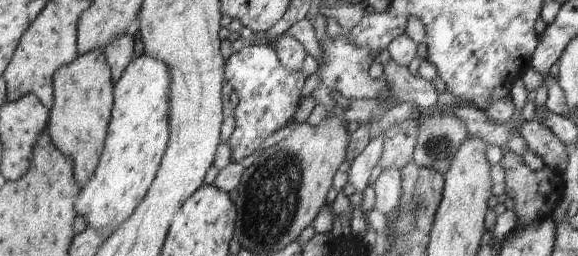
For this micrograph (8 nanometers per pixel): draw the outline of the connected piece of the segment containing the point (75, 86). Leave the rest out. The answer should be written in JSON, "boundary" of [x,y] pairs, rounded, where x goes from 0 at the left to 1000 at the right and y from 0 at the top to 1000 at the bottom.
{"boundary":[[[164,188],[151,207],[133,219],[130,238],[119,254],[106,258],[92,289],[90,352],[93,371],[92,418],[85,430],[85,465],[80,512],[100,586],[128,621],[128,695],[137,730],[144,730],[171,637],[178,578],[180,543],[185,527],[190,449],[196,426],[196,344],[194,293],[185,246],[180,195]]]}

